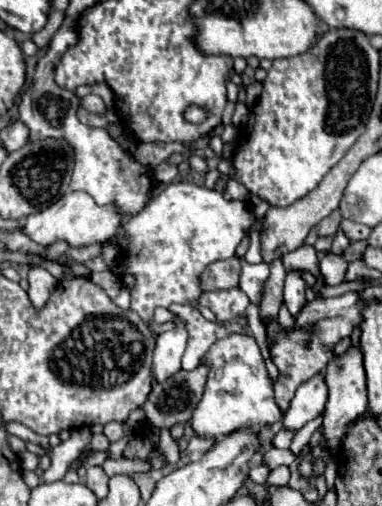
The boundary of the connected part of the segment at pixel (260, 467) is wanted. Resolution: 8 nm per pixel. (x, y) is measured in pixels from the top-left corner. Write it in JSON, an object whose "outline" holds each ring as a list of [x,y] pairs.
{"outline":[[[260,461],[256,467],[251,468],[248,478],[257,483],[265,483],[267,481],[269,472],[270,470],[267,468],[266,464]]]}

